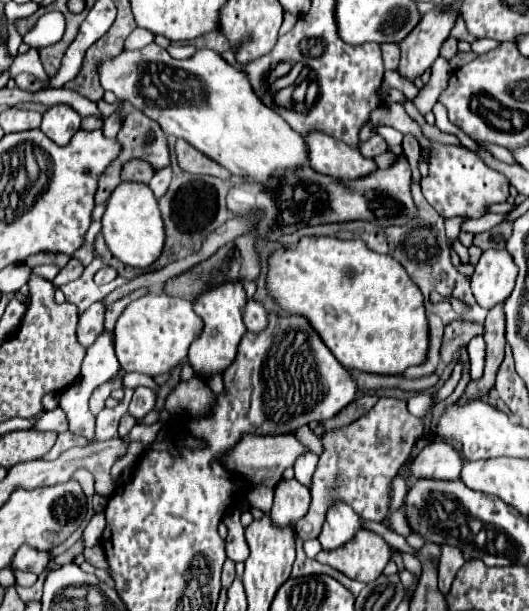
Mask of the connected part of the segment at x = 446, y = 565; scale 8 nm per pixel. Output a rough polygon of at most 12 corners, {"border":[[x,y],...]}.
{"border":[[441,546],[439,590],[449,592],[465,558],[459,548]]}

